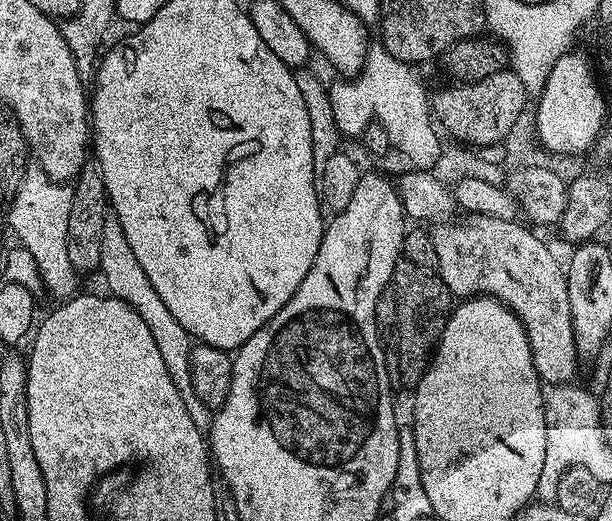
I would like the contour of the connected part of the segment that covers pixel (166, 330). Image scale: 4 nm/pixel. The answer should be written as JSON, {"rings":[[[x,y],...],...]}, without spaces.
{"rings":[[[111,211],[106,215],[106,223],[102,227],[102,259],[99,272],[104,273],[104,281],[108,284],[107,292],[111,296],[117,297],[119,301],[125,301],[131,309],[138,311],[138,315],[142,315],[143,322],[150,327],[150,332],[154,335],[159,353],[166,362],[166,370],[169,371],[174,386],[181,393],[191,419],[202,431],[211,430],[214,418],[213,410],[206,403],[202,403],[202,399],[198,399],[190,379],[188,357],[192,354],[193,338],[188,336],[182,323],[178,323],[178,319],[174,319],[174,315],[170,315],[170,307],[166,307],[166,303],[162,303],[162,295],[158,295],[158,291],[154,291],[154,283],[150,283],[150,279],[146,279],[146,271],[142,271],[142,263],[138,263],[134,250],[130,248],[130,243],[126,243],[122,223],[118,223],[116,214]]]}

